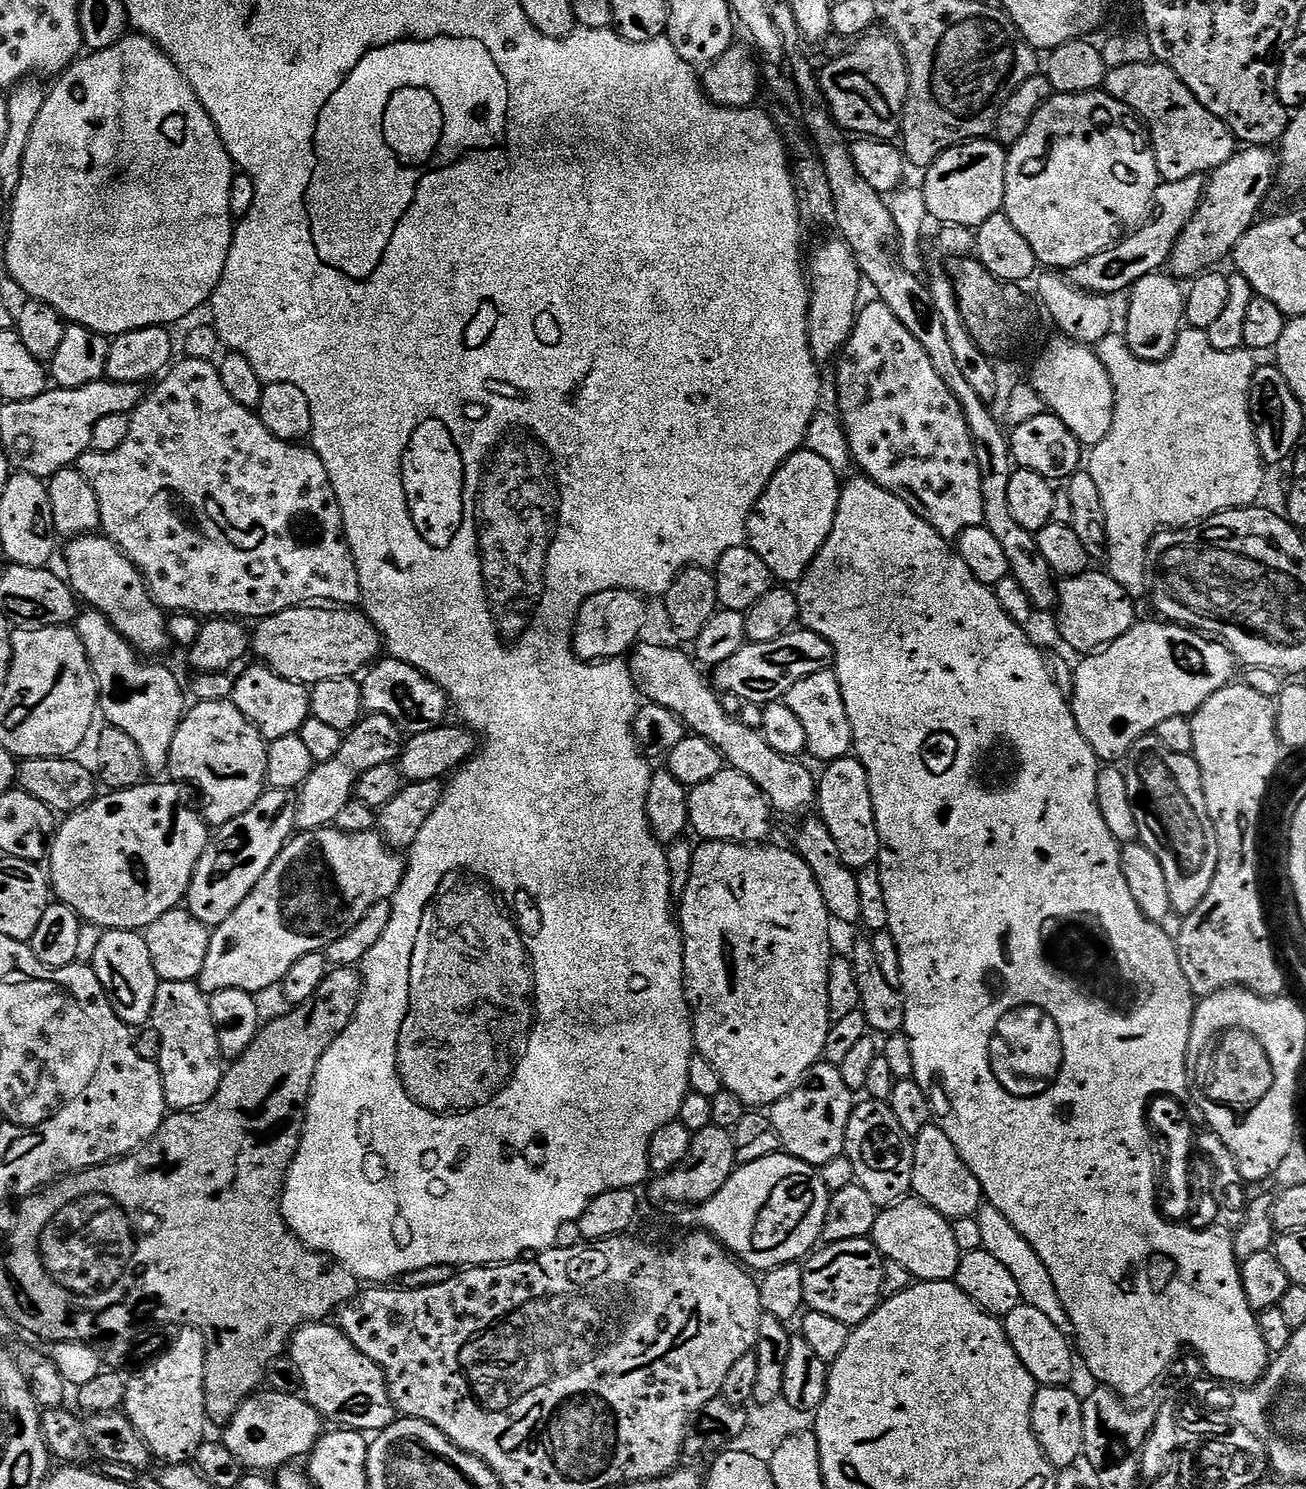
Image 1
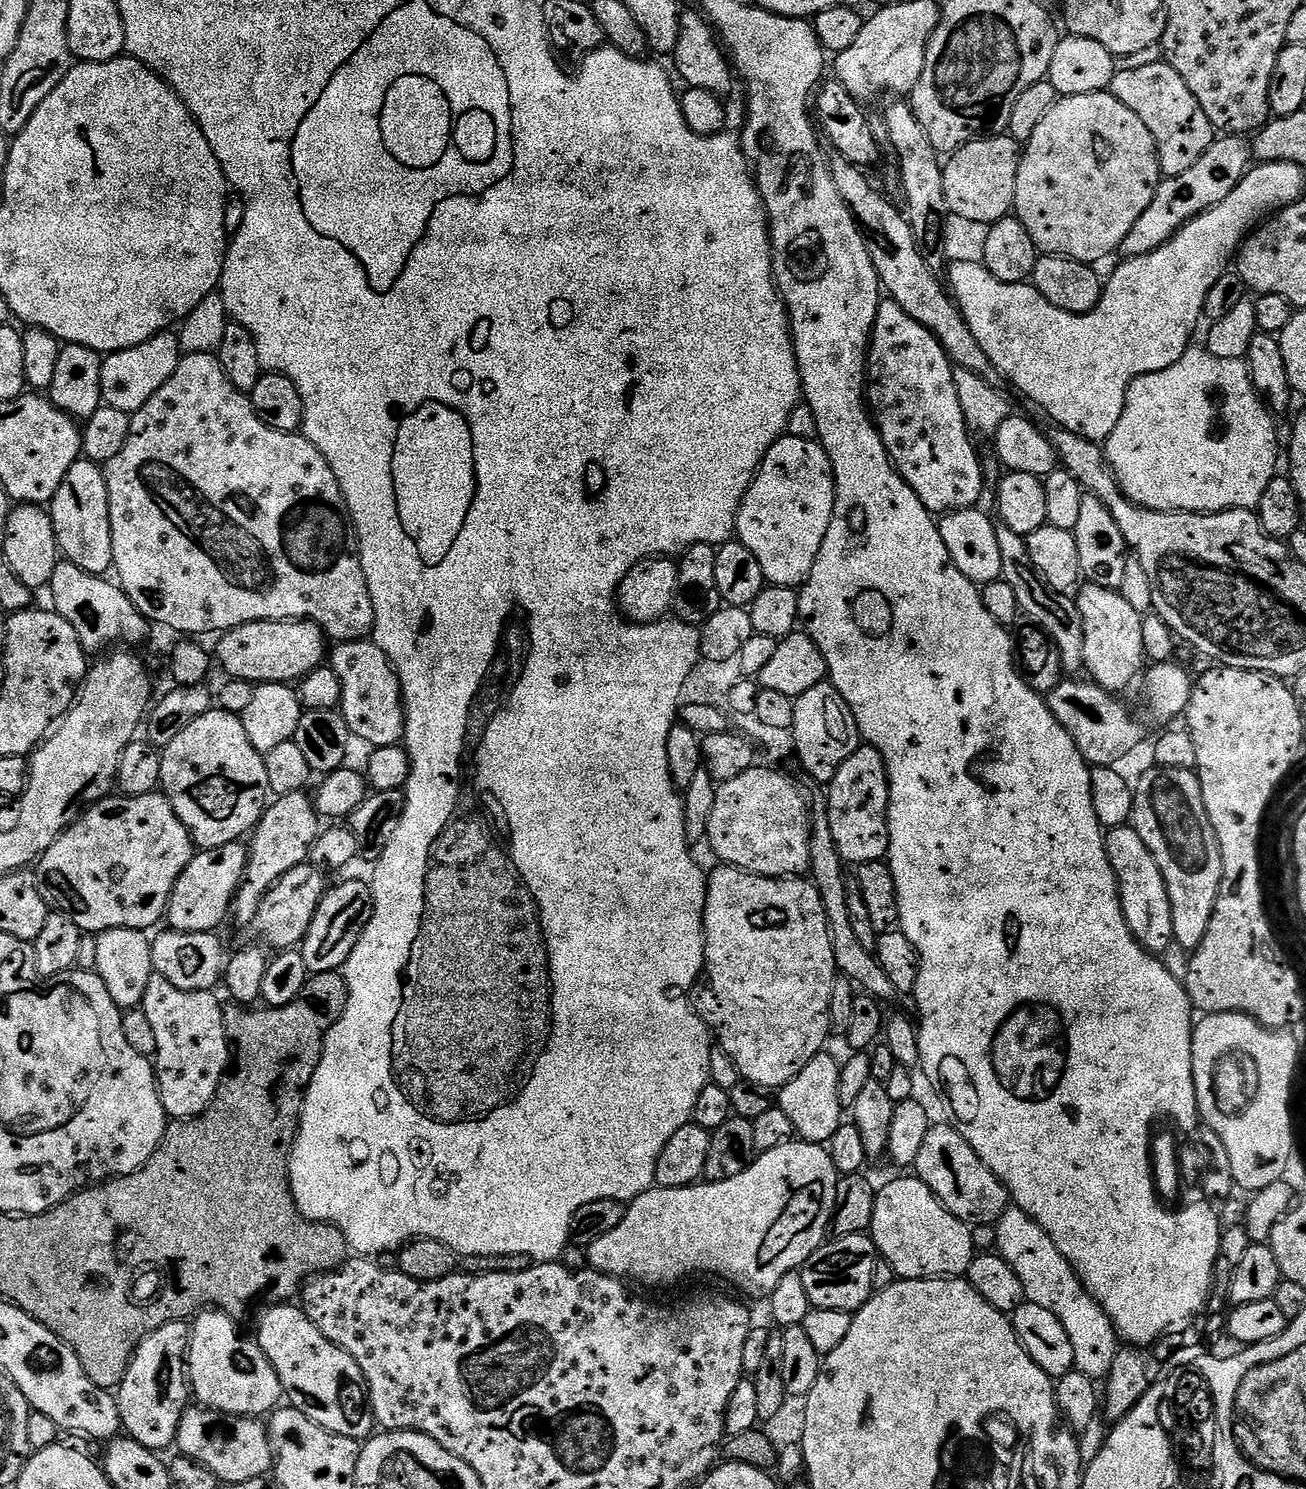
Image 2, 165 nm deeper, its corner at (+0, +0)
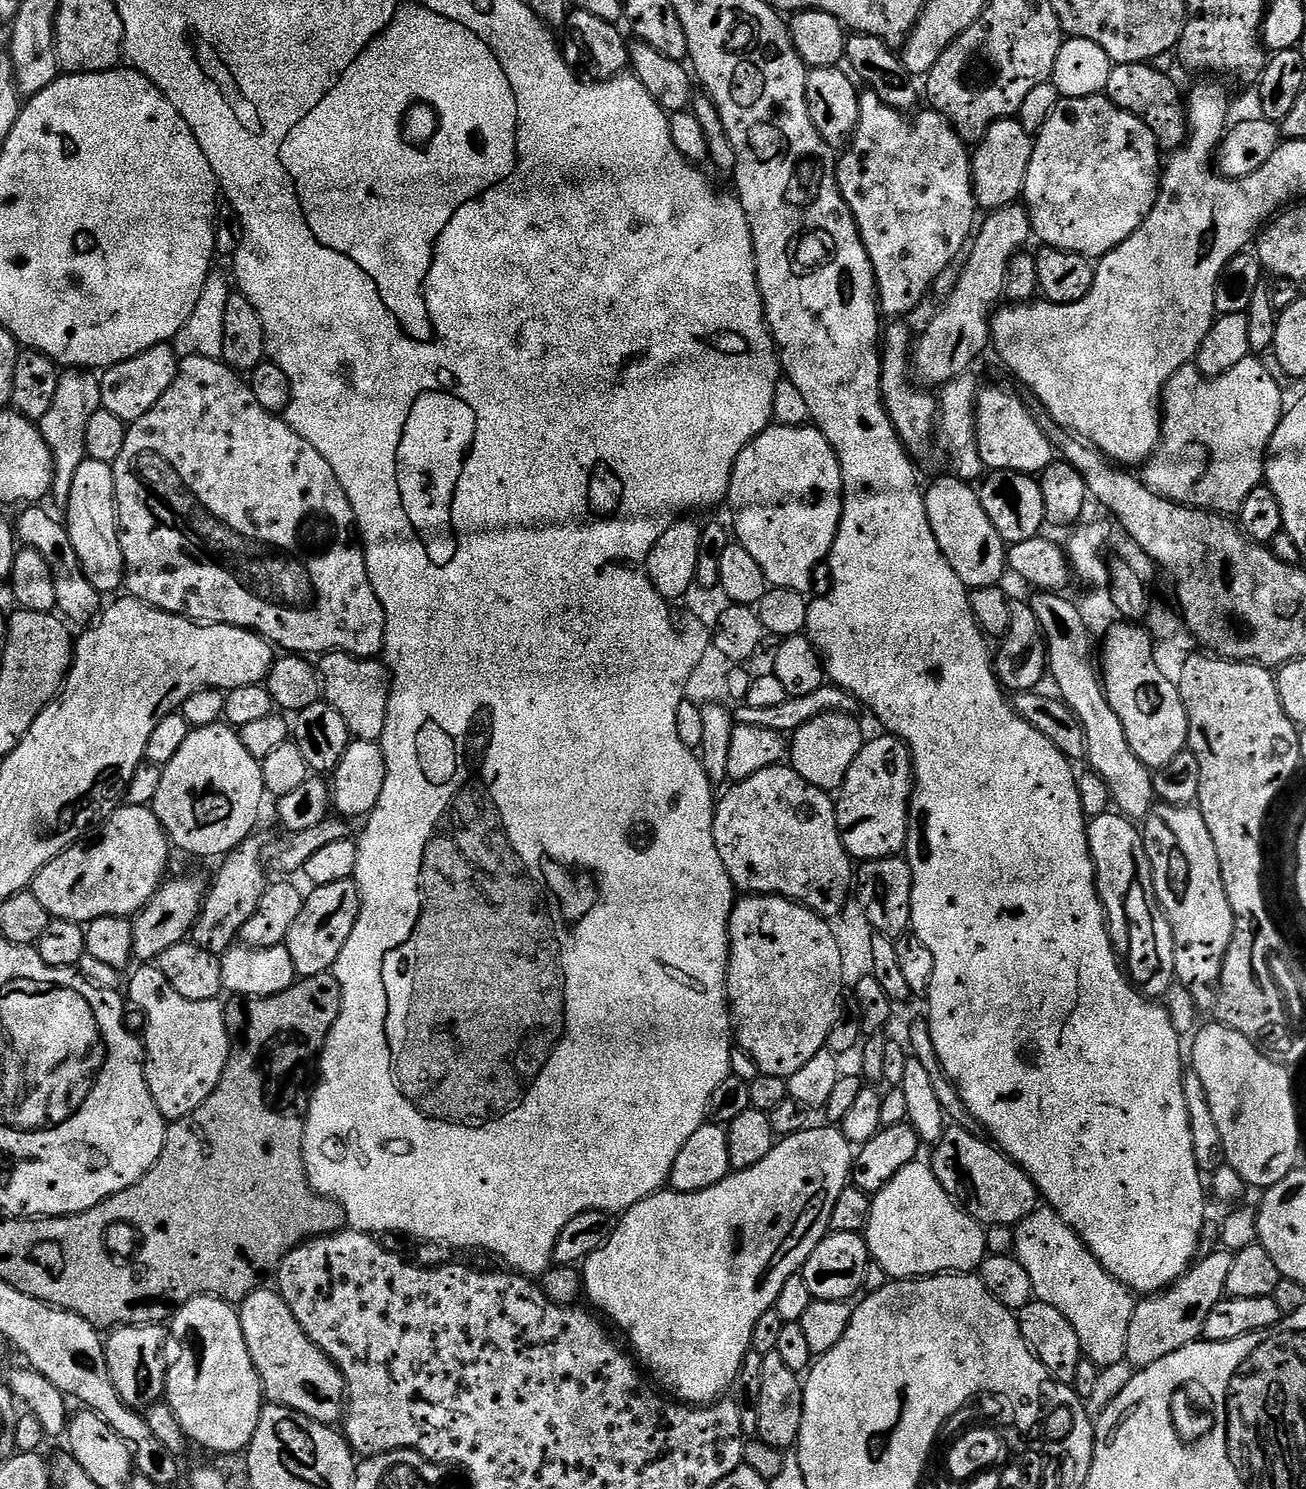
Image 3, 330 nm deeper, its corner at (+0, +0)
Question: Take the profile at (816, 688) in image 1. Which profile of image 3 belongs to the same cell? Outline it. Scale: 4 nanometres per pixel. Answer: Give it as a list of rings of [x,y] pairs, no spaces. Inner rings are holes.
[[[843,712],[822,714],[794,733],[790,740],[790,766],[806,783],[823,788],[829,794],[842,787],[854,758],[858,758],[866,743],[866,735],[856,719],[855,715]]]

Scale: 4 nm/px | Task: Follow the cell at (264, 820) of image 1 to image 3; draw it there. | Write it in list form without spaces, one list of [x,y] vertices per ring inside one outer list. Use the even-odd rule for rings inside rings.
[[[180,876],[177,880],[165,879],[154,898],[146,902],[144,909],[136,913],[132,920],[132,954],[140,962],[159,961],[160,955],[170,946],[178,946],[189,939],[200,907],[204,905],[205,881],[195,880],[192,876]]]

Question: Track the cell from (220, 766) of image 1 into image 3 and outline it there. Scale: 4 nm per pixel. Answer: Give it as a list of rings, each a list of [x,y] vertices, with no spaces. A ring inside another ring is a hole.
[[[224,722],[211,724],[205,728],[191,729],[186,742],[182,742],[182,747],[178,749],[178,754],[174,754],[174,758],[170,758],[170,762],[163,765],[163,770],[162,783],[158,786],[158,794],[154,794],[150,807],[152,813],[158,818],[158,822],[164,827],[164,832],[168,835],[173,849],[181,848],[182,851],[189,852],[192,856],[217,856],[217,858],[223,858],[257,831],[256,823],[260,820],[260,803],[266,800],[264,783],[262,782],[262,770],[260,769],[260,761],[252,757],[250,750],[246,750],[246,746],[242,746],[240,733],[237,729]]]

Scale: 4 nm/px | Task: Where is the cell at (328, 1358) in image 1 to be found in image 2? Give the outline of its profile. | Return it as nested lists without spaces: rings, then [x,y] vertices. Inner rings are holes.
[[[276,1302],[268,1307],[272,1308],[261,1314],[254,1339],[266,1354],[270,1366],[274,1366],[287,1403],[302,1410],[306,1418],[318,1422],[318,1426],[328,1432],[349,1436],[357,1442],[371,1437],[374,1417],[368,1402],[368,1383],[358,1362],[354,1362],[346,1350],[327,1340],[318,1326],[310,1322],[303,1307],[292,1302]]]

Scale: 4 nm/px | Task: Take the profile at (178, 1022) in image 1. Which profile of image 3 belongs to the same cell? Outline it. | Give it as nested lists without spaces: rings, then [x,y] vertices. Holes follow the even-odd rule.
[[[140,966],[129,980],[127,977],[126,988],[127,984],[131,1007],[133,1004],[144,1011],[144,1073],[154,1106],[158,1106],[165,1121],[186,1118],[214,1094],[226,1070],[229,1042],[224,1004],[219,999],[190,1002],[190,998],[182,998],[158,966]]]

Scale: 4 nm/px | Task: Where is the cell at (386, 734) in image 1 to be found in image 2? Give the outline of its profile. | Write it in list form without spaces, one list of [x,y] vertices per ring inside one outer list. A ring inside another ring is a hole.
[[[307,791],[277,796],[264,809],[264,816],[256,823],[254,831],[251,833],[250,841],[247,845],[248,865],[244,870],[244,880],[240,883],[240,889],[236,892],[236,897],[232,900],[231,919],[237,920],[240,924],[255,925],[258,906],[266,898],[266,894],[275,884],[280,881],[290,870],[294,870],[299,864],[305,863],[311,857],[314,842],[320,837],[322,831],[322,817],[316,812],[316,805],[313,797]]]

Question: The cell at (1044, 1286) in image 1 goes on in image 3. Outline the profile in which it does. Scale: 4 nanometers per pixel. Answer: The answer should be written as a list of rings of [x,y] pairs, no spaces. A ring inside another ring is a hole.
[[[1038,1207],[1016,1224],[1014,1231],[1014,1255],[1030,1274],[1033,1297],[1046,1302],[1046,1306],[1054,1306],[1074,1326],[1083,1359],[1094,1362],[1099,1369],[1125,1363],[1126,1330],[1130,1330],[1130,1318],[1137,1305],[1129,1288],[1104,1269],[1082,1238],[1050,1207]]]

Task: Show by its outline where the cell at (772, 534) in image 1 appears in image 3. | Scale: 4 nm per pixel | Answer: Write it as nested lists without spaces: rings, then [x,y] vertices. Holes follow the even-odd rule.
[[[776,424],[758,434],[738,454],[736,465],[730,478],[726,504],[732,507],[732,524],[735,543],[754,557],[754,562],[762,566],[769,585],[795,592],[811,593],[812,575],[816,567],[827,561],[836,531],[842,518],[844,505],[844,483],[842,470],[830,442],[815,426],[795,428]]]

